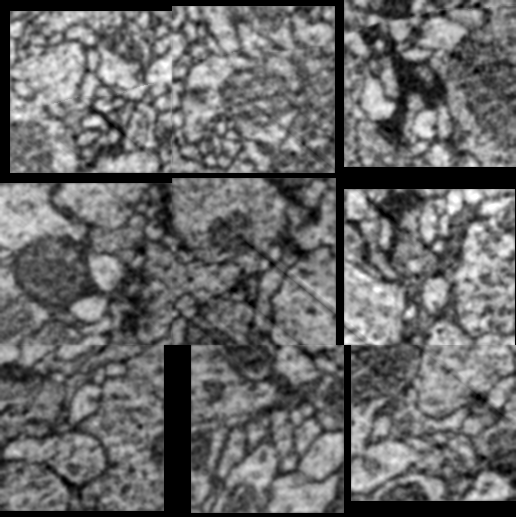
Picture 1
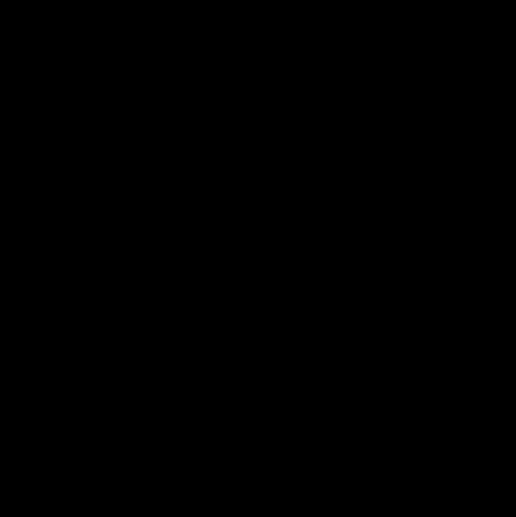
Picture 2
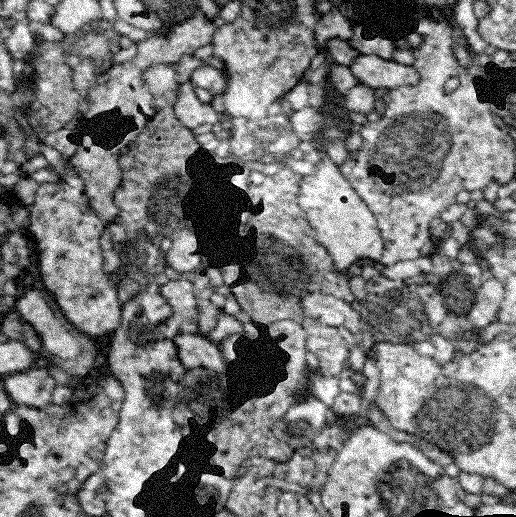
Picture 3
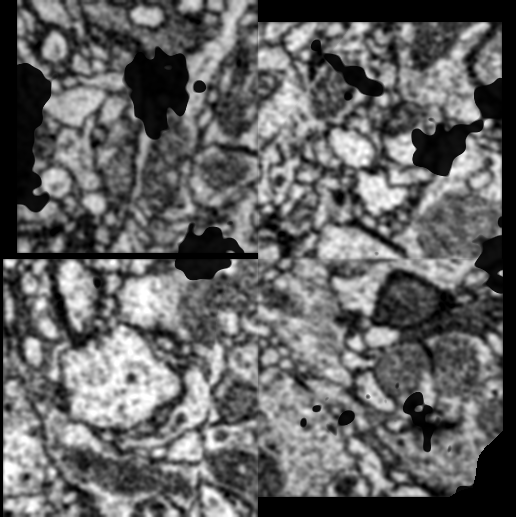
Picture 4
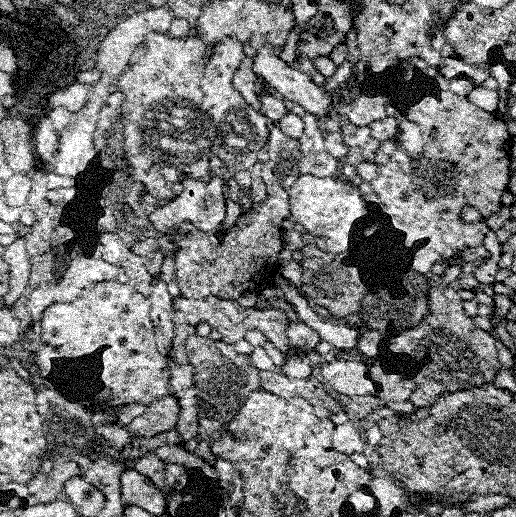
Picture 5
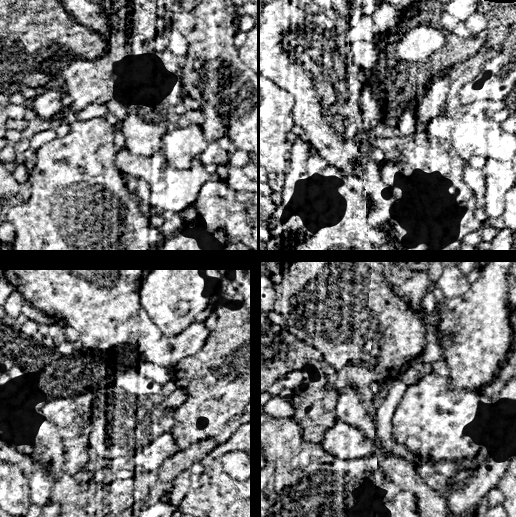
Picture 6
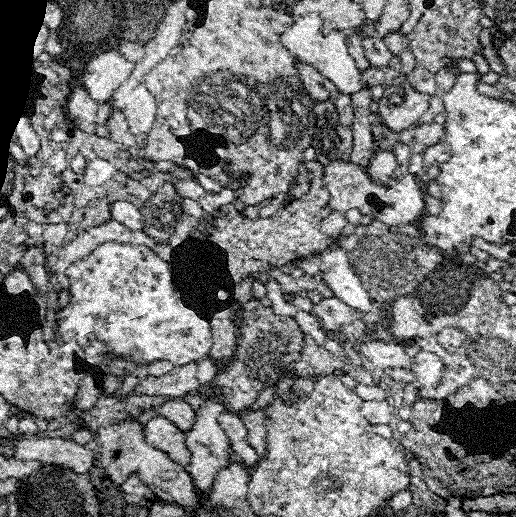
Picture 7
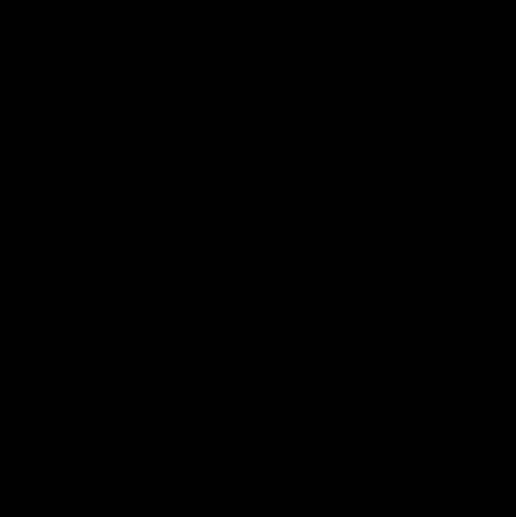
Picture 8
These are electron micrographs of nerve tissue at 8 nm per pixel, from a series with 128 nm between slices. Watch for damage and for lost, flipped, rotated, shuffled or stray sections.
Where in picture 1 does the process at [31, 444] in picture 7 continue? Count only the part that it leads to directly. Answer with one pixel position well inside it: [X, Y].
[389, 458]

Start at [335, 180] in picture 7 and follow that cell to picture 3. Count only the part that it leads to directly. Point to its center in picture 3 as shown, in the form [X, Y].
[344, 225]

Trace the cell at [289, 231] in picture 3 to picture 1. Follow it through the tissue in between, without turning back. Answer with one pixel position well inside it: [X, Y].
[167, 288]

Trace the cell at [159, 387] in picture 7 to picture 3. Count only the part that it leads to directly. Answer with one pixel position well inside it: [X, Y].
[194, 351]

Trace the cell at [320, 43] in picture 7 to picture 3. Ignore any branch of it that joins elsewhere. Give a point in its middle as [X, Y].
[372, 71]

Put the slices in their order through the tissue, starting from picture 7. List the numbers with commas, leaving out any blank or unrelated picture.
7, 5, 1, 4, 6, 3

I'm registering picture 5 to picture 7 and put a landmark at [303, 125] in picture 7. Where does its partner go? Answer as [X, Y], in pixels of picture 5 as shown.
[256, 138]

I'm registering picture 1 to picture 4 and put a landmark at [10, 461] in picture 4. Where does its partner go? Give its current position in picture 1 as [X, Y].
[448, 376]

